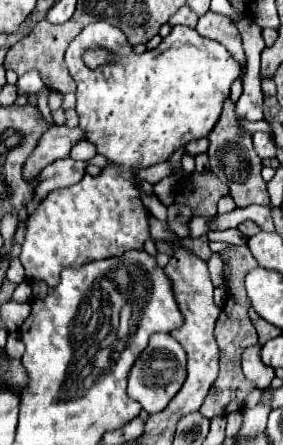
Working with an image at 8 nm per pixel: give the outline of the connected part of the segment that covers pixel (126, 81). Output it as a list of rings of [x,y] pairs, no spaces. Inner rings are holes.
[[[99,21],[87,25],[69,43],[69,49],[65,53],[65,63],[77,83],[79,127],[85,139],[95,145],[97,153],[101,153],[107,159],[107,167],[101,169],[97,177],[85,175],[79,183],[49,193],[49,197],[41,205],[37,205],[35,213],[29,217],[27,237],[21,247],[19,259],[25,267],[27,281],[45,281],[49,287],[59,285],[59,275],[65,267],[81,267],[89,261],[121,257],[129,249],[143,251],[145,241],[151,239],[149,235],[151,213],[141,203],[141,193],[137,189],[137,179],[133,171],[141,167],[151,167],[155,163],[163,163],[177,149],[185,147],[189,141],[207,137],[221,115],[223,99],[229,97],[231,83],[241,75],[239,63],[227,53],[227,49],[221,43],[209,41],[201,37],[195,29],[181,25],[173,27],[173,33],[167,39],[163,39],[163,43],[157,49],[137,55],[117,27]],[[91,43],[105,47],[109,53],[113,53],[113,59],[99,65],[97,69],[89,69],[83,63],[83,51]]]

